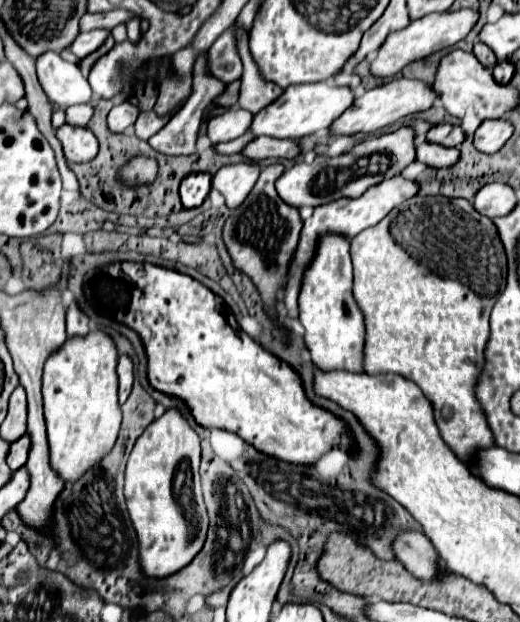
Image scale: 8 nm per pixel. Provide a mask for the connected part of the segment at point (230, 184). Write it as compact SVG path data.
M233 163L233 165L221 167L213 175L211 183L213 183L213 189L217 189L225 197L227 207L235 209L251 193L259 173L261 173L261 167L257 163Z

